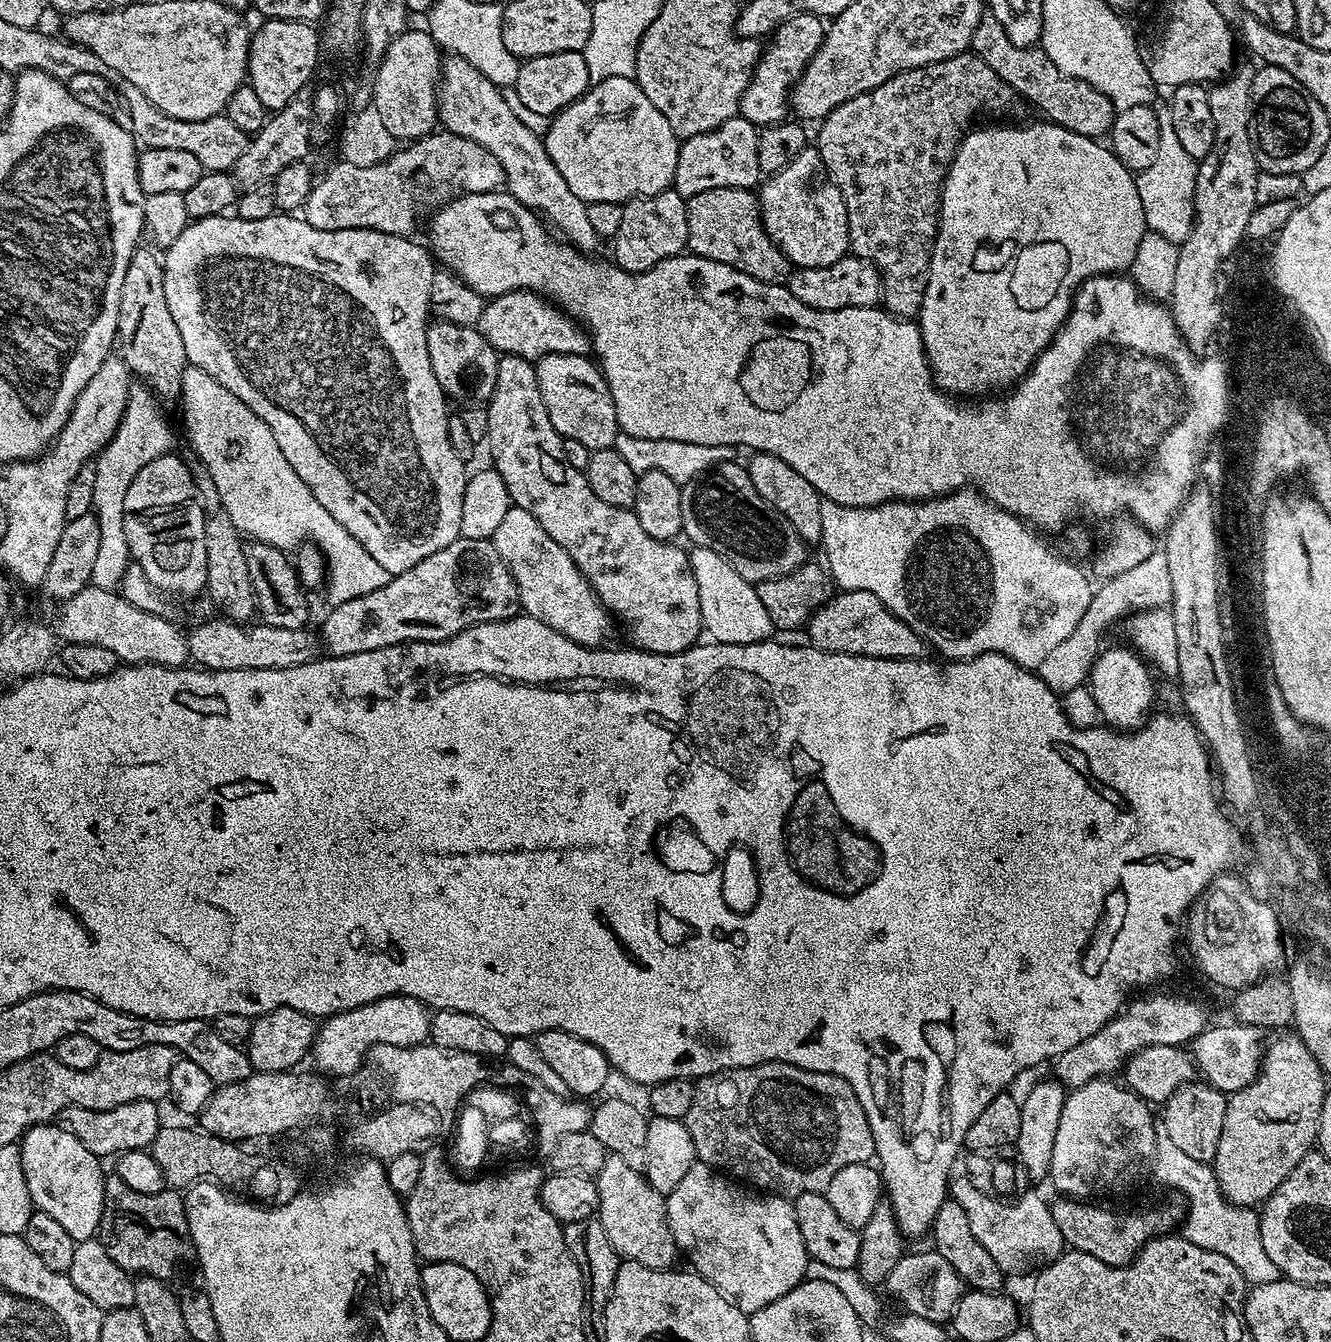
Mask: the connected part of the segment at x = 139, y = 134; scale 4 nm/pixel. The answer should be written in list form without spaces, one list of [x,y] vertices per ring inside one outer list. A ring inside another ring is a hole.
[[[120,80],[120,100],[124,103],[124,112],[128,115],[126,127],[137,145],[144,148],[161,148],[162,150],[186,150],[186,154],[194,154],[198,162],[202,162],[206,172],[227,172],[235,169],[238,158],[242,158],[242,150],[246,150],[250,136],[243,132],[234,122],[230,122],[227,114],[211,116],[205,120],[183,120],[164,114],[134,82]]]

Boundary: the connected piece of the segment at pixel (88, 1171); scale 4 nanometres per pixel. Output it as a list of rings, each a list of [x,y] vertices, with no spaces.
[[[59,1123],[33,1124],[18,1141],[21,1152],[22,1170],[25,1171],[26,1184],[29,1187],[30,1198],[39,1211],[50,1214],[54,1222],[66,1229],[66,1234],[77,1242],[91,1240],[100,1231],[100,1219],[104,1209],[104,1181],[106,1172],[100,1169],[101,1157],[96,1156],[74,1134],[70,1134]]]

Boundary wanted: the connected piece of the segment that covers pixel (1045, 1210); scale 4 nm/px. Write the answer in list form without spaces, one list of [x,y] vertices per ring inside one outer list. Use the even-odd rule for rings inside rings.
[[[960,1174],[951,1181],[950,1196],[958,1202],[958,1206],[962,1206],[962,1210],[966,1210],[974,1238],[978,1238],[982,1246],[986,1246],[990,1258],[994,1258],[994,1262],[998,1262],[998,1266],[1006,1274],[1026,1267],[1031,1260],[1055,1260],[1065,1251],[1064,1235],[1062,1230],[1058,1230],[1058,1222],[1054,1222],[1049,1201],[1044,1201],[1035,1190],[1029,1190],[1011,1202],[995,1200],[982,1194],[982,1190],[975,1188],[967,1176]]]

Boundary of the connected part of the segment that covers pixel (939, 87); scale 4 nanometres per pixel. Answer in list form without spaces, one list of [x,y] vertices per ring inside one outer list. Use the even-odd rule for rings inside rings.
[[[967,51],[954,58],[946,58],[942,62],[934,62],[921,68],[906,70],[902,74],[882,82],[882,86],[878,86],[872,92],[863,92],[858,94],[858,98],[850,98],[846,102],[842,102],[830,115],[819,121],[820,133],[814,136],[814,146],[820,151],[820,157],[828,171],[828,177],[838,186],[838,190],[842,190],[842,198],[846,202],[846,214],[848,215],[848,243],[851,255],[869,260],[880,271],[882,304],[893,316],[916,318],[920,315],[922,298],[926,294],[932,247],[936,241],[936,229],[940,227],[940,195],[944,189],[944,179],[948,177],[948,167],[956,156],[958,146],[968,135],[973,125],[977,123],[976,116],[985,112],[988,116],[996,116],[992,118],[1003,117],[1000,115],[1010,111],[1015,100],[1018,100],[1018,93],[1005,80],[998,78],[998,74],[994,74],[994,70],[990,70],[990,66],[986,66],[986,62],[982,62],[980,56]]]

